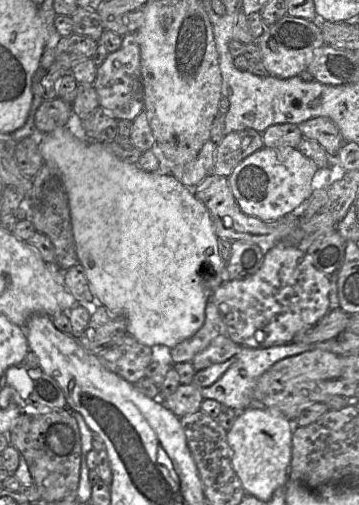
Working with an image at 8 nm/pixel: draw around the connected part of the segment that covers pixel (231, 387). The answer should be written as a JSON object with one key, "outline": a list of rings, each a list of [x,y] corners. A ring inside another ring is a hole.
{"outline":[[[290,343],[286,345],[272,346],[269,348],[250,348],[242,346],[237,355],[236,361],[227,369],[227,371],[211,386],[201,389],[202,397],[204,399],[216,400],[223,406],[230,407],[238,412],[243,412],[249,407],[265,409],[267,407],[253,397],[254,387],[258,378],[270,369],[276,362],[314,349],[322,350],[321,343]]]}

